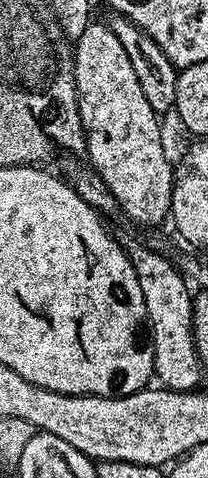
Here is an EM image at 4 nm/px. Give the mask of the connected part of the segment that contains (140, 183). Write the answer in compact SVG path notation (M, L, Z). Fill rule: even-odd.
M89 23L86 31L82 31L82 35L75 38L74 56L76 94L84 128L86 157L92 160L91 168L105 181L117 203L128 208L133 217L138 217L141 221L159 221L161 214L170 208L168 165L164 162L164 154L161 153L160 147L161 118L154 111L154 107L146 103L146 95L142 95L138 75L134 75L134 66L130 64L126 50L122 48L122 43L118 43L118 35L114 35L114 31L110 31L107 24Z

